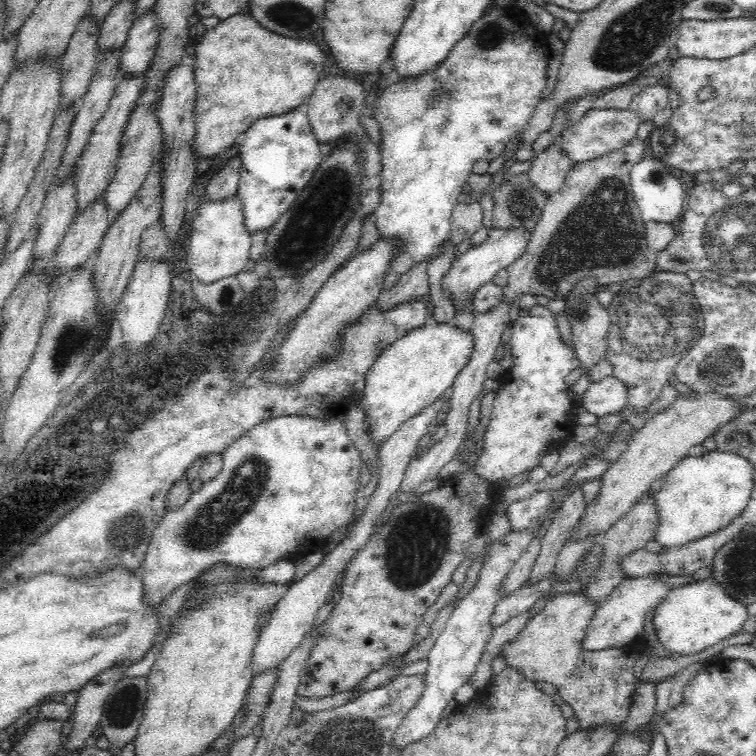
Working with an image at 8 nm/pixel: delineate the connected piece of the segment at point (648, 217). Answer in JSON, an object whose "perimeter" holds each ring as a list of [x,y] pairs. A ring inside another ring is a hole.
{"perimeter":[[[645,156],[632,166],[630,172],[630,187],[633,190],[633,200],[639,208],[641,219],[645,222],[671,223],[683,214],[684,190],[682,180],[672,175],[662,161],[652,156]]]}

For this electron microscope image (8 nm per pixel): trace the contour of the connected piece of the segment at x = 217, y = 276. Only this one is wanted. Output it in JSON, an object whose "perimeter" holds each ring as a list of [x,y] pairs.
{"perimeter":[[[234,193],[224,200],[206,200],[197,212],[196,218],[189,222],[186,228],[186,266],[191,274],[190,280],[195,279],[201,284],[211,285],[227,276],[235,276],[244,271],[249,260],[252,239],[244,228],[244,209],[241,208],[240,197]]]}

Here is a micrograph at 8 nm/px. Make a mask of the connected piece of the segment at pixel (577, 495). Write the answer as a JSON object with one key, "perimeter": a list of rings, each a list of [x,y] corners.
{"perimeter":[[[582,488],[573,490],[569,496],[564,498],[559,511],[550,522],[550,526],[548,526],[548,530],[541,540],[539,555],[532,567],[532,572],[530,572],[529,582],[525,587],[532,586],[538,580],[544,580],[551,575],[554,566],[556,566],[556,558],[558,558],[560,549],[565,545],[575,524],[583,515],[585,506]]]}

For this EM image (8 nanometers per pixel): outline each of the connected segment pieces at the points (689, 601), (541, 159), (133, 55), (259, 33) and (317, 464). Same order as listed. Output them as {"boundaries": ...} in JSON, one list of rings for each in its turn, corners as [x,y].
{"boundaries":[[[[710,577],[672,589],[657,606],[653,624],[664,648],[676,654],[696,654],[742,631],[749,618],[746,606],[737,604]]],[[[555,141],[537,154],[528,171],[528,180],[532,181],[532,188],[548,197],[561,189],[573,165],[572,159],[566,157]]],[[[152,6],[142,16],[135,19],[134,24],[130,27],[128,38],[120,49],[120,62],[117,71],[120,78],[135,78],[138,73],[144,73],[146,67],[152,62],[154,52],[156,52],[157,34],[159,33],[156,28],[156,20],[153,20],[154,17]]],[[[248,14],[227,18],[206,30],[195,53],[192,74],[197,90],[192,150],[198,158],[232,148],[236,138],[259,118],[285,114],[306,102],[322,77],[326,62],[316,42],[280,38],[270,30],[260,30]]],[[[344,415],[335,420],[317,419],[303,416],[278,416],[268,418],[253,426],[247,434],[237,439],[229,448],[221,454],[223,460],[220,472],[208,482],[204,482],[198,492],[189,495],[181,506],[174,507],[167,511],[162,517],[160,524],[156,527],[152,538],[150,539],[144,562],[142,563],[142,575],[144,578],[145,594],[147,594],[146,603],[156,603],[168,598],[180,584],[196,580],[205,570],[214,568],[216,565],[230,565],[239,569],[258,568],[264,569],[273,562],[283,558],[296,559],[310,552],[325,552],[328,548],[324,546],[328,536],[336,532],[346,520],[350,520],[356,508],[356,493],[360,487],[360,466],[362,459],[360,452],[355,448],[350,436],[347,434]]]]}

